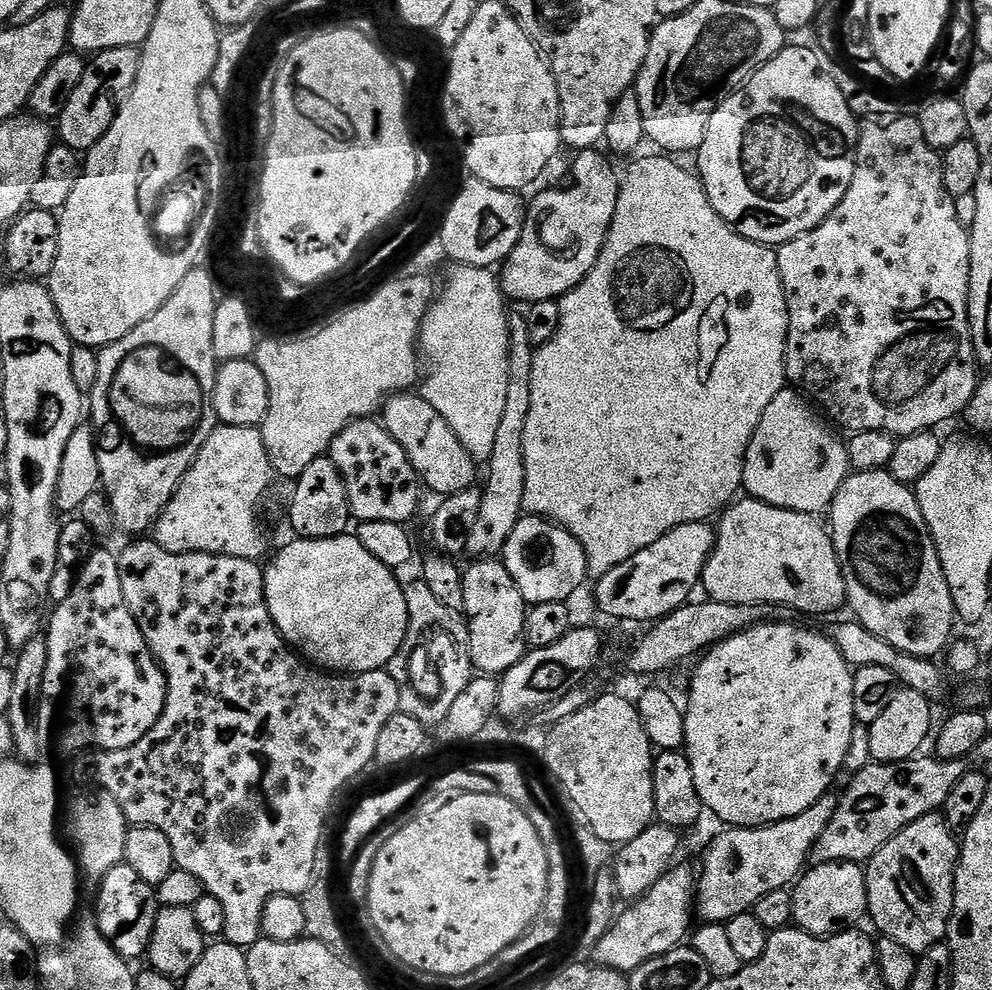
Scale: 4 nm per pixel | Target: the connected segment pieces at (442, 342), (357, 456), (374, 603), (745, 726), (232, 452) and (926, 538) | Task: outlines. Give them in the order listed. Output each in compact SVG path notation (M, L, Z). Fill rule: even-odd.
M456 264L420 322L418 352L426 369L426 379L419 385L419 395L446 418L446 426L458 434L458 442L462 442L477 462L487 462L490 458L502 409L506 406L506 382L510 382L507 306L492 268Z
M375 419L353 420L334 438L330 459L338 466L346 486L348 505L357 521L394 522L407 525L420 508L420 475L410 466L406 450L390 438L383 423ZM376 423L376 424L375 424Z
M352 534L335 536L334 538L322 538L321 540L296 538L293 541L293 544L286 545L276 557L273 555L264 568L266 606L270 610L270 618L274 618L274 626L282 634L282 638L286 643L292 645L293 649L299 652L303 659L311 662L315 667L333 674L378 672L387 669L388 663L396 657L398 650L404 645L404 640L408 637L409 625L406 598L404 597L402 586L396 580L395 571L386 567L382 562L378 562L378 558L374 558L374 554L370 554L370 550L366 550L366 546L362 546L362 542Z
M759 624L723 640L707 652L703 653L700 665L692 676L692 689L688 692L688 704L684 708L686 722L686 738L684 748L690 762L690 770L694 770L694 786L698 786L698 798L704 806L714 810L717 821L721 825L734 828L760 828L764 824L777 824L783 820L794 818L814 806L823 796L829 795L832 783L852 748L852 731L858 728L854 714L854 669L842 658L838 646L825 634L811 632L808 628L800 628L794 624Z
M220 424L206 438L206 446L202 446L198 458L194 458L178 490L157 518L156 543L174 554L205 552L263 561L269 552L260 525L260 503L272 484L272 476L274 469L260 428Z
M887 470L874 472L853 471L842 482L830 509L830 535L840 563L840 573L846 586L847 607L852 607L855 619L870 634L878 634L882 642L890 642L898 650L911 656L936 658L949 647L953 639L952 627L957 627L954 598L950 598L950 586L946 574L942 574L942 562L934 546L934 538L922 518L922 510L911 487L898 482Z

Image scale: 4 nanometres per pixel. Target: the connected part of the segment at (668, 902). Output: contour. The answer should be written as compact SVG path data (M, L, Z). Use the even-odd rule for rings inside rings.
M677 863L644 896L638 896L627 905L628 909L617 915L616 923L598 942L594 953L595 963L601 968L613 968L616 972L630 974L638 970L638 966L646 966L654 958L662 954L670 954L670 950L681 947L689 939L693 931L694 905L696 903L697 869L688 864Z

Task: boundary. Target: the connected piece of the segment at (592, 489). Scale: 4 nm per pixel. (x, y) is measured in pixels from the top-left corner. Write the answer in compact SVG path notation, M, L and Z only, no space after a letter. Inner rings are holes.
M641 155L636 158L641 160L633 159L628 173L623 173L614 222L602 246L602 254L598 254L594 270L590 270L574 290L560 297L562 322L558 322L558 334L535 349L534 374L530 374L530 414L526 414L524 431L524 512L542 516L574 534L582 550L586 550L588 575L592 578L610 574L614 566L622 566L626 558L634 558L638 550L654 546L662 534L670 534L670 530L678 526L690 522L703 524L719 517L741 491L746 450L750 438L754 438L754 430L758 430L758 422L762 422L762 414L766 414L766 406L770 406L770 402L774 402L786 387L784 359L788 345L788 299L782 286L776 252L769 245L742 238L716 213L714 206L708 204L704 184L695 171L687 172L667 155L656 155L660 156Z

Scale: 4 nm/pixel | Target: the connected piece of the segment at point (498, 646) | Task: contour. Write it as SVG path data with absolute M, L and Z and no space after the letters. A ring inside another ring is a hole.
M477 559L463 569L462 575L472 667L477 673L499 678L529 651L526 638L529 605L525 604L514 578L510 578L510 570L506 570L503 559Z

